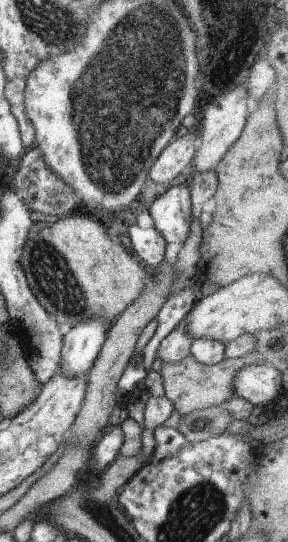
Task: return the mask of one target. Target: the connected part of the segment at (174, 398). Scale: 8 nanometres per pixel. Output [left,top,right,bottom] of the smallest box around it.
[159,350,263,419]

